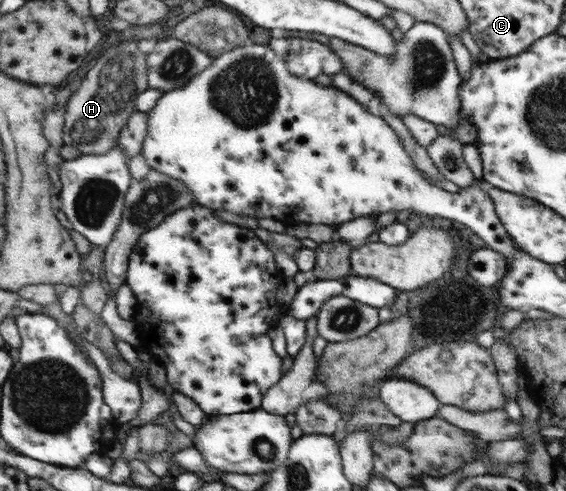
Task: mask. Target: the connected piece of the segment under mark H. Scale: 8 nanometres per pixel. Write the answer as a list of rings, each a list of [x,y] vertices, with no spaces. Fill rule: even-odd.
[[[144,41],[110,45],[108,53],[95,61],[77,91],[69,97],[65,144],[74,145],[83,155],[103,155],[117,143],[123,127],[139,112],[137,98],[150,88],[147,63],[150,46]]]

